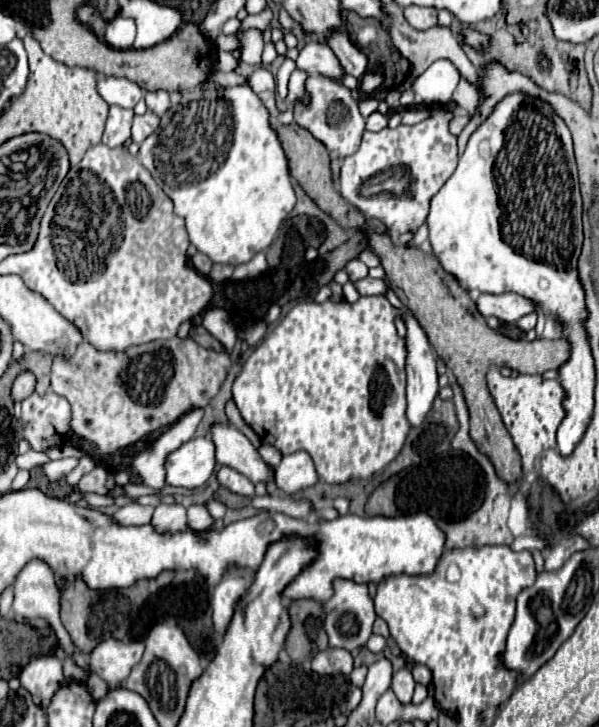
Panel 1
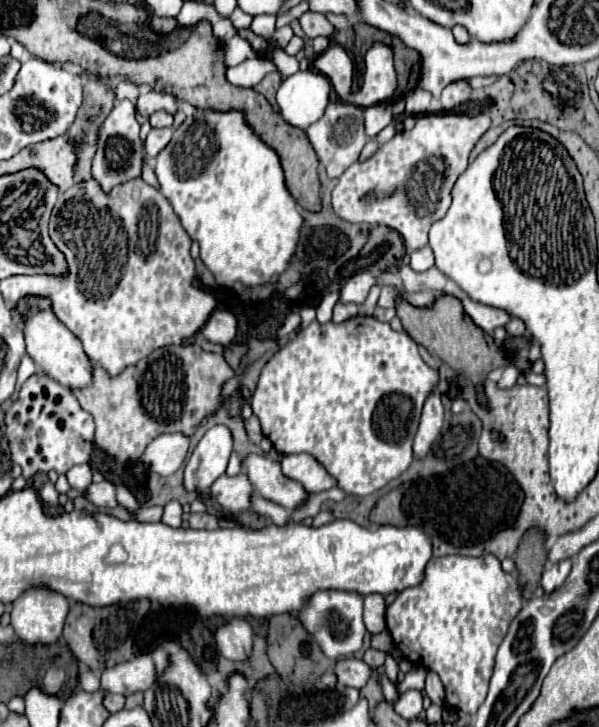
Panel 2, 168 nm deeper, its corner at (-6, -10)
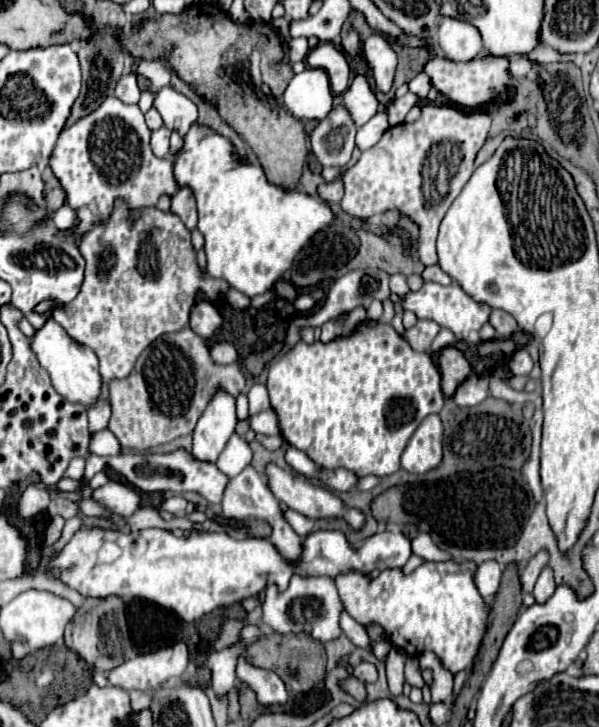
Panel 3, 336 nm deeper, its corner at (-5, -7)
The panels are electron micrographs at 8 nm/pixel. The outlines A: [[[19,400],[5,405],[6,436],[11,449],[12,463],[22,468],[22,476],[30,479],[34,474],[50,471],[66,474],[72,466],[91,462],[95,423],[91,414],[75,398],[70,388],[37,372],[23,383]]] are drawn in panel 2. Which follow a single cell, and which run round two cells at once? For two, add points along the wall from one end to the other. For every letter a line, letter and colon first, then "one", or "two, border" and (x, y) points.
A: one

